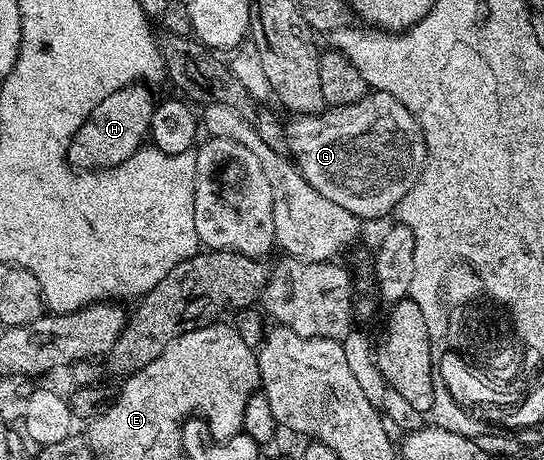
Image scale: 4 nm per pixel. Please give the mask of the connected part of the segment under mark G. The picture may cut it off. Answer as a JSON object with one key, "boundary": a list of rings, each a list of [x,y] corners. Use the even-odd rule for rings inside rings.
{"boundary":[[[369,90],[362,101],[354,101],[354,105],[328,107],[319,115],[297,115],[286,123],[288,150],[296,168],[306,177],[322,197],[334,201],[334,205],[342,205],[342,209],[350,209],[361,221],[380,219],[383,215],[391,216],[396,206],[410,193],[410,189],[418,181],[428,156],[424,134],[416,116],[402,105],[390,93]]]}

